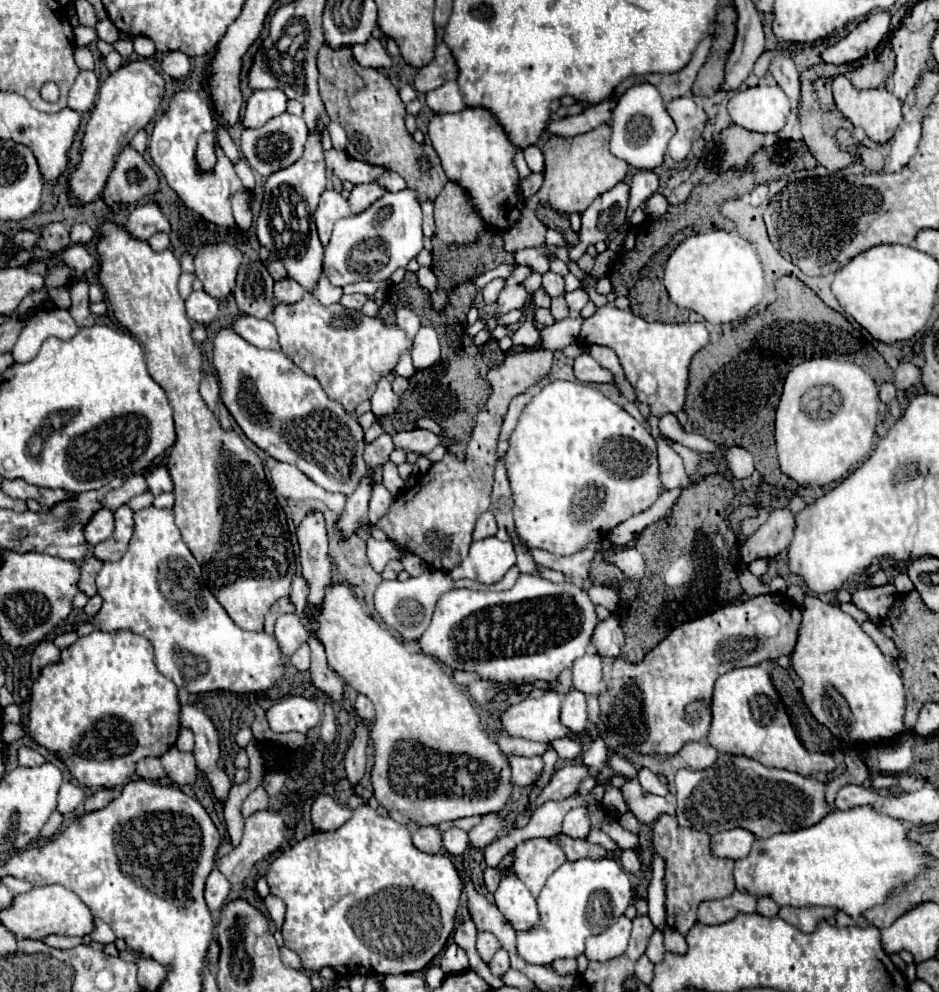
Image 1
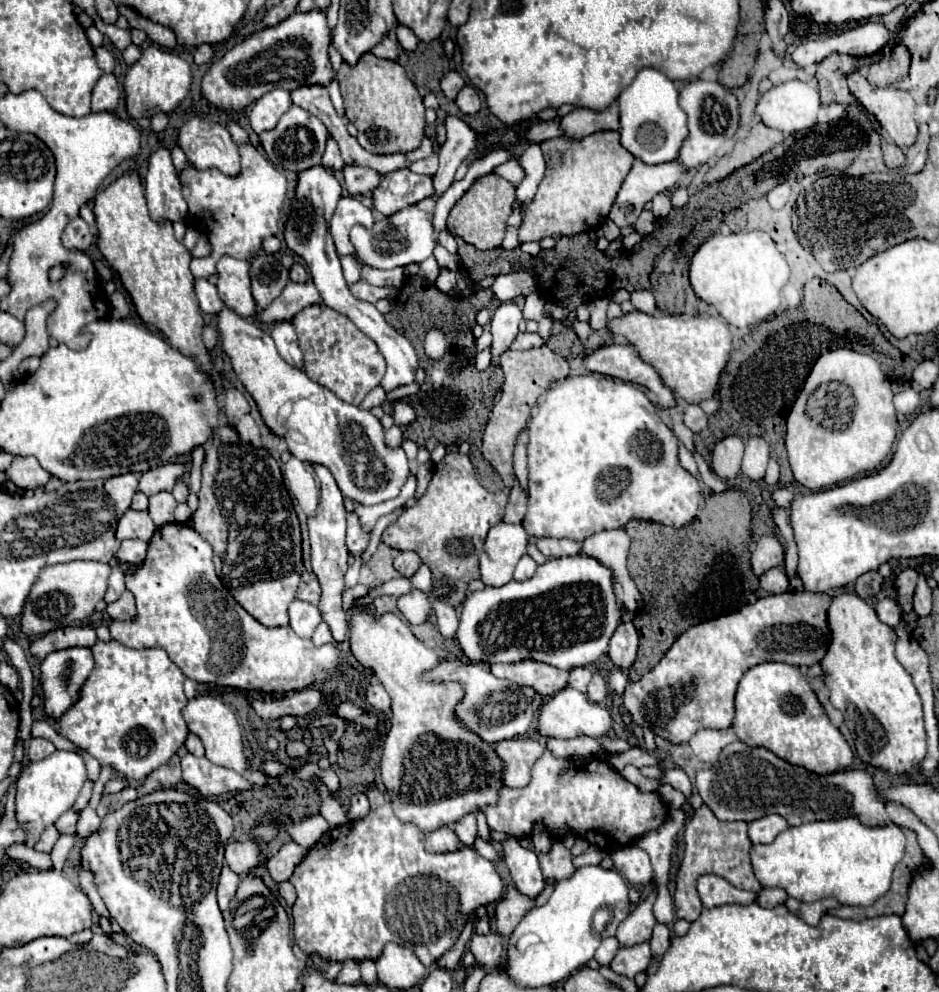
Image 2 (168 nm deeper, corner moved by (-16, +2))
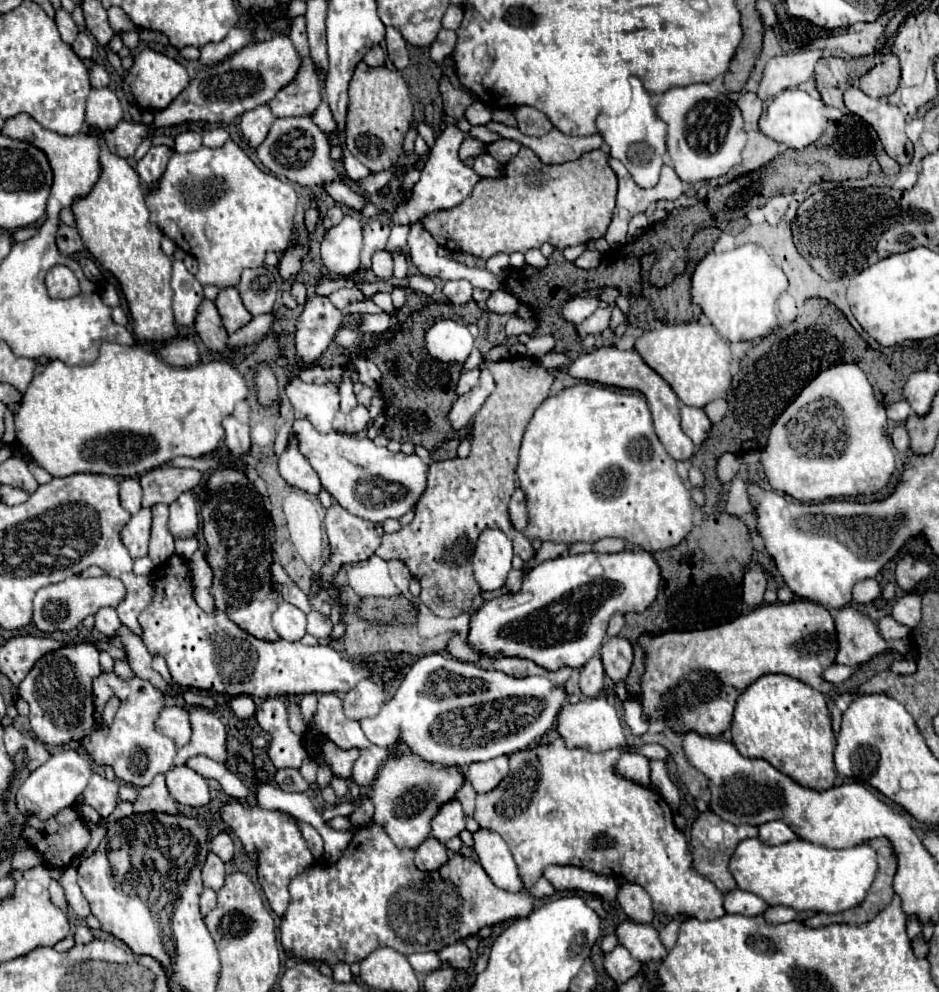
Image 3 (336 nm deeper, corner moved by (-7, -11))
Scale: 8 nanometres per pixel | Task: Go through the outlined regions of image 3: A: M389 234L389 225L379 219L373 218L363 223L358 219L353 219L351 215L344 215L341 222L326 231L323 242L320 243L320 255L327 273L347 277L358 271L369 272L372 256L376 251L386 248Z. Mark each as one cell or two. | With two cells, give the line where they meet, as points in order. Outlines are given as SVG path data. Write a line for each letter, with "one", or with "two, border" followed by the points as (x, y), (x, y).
A: two, border (363, 223), (361, 228), (362, 247), (359, 258), (359, 268), (361, 270)

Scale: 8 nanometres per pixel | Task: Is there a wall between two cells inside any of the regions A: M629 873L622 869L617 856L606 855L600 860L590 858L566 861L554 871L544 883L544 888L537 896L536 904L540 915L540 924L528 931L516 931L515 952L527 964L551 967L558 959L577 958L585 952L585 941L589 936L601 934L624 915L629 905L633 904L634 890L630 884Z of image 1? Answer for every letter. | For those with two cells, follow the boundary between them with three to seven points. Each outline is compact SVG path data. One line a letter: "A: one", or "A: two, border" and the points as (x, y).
A: one

